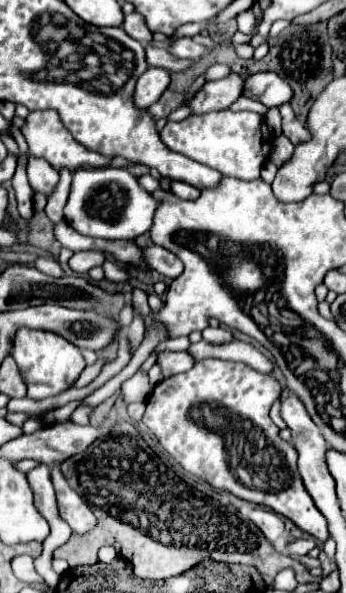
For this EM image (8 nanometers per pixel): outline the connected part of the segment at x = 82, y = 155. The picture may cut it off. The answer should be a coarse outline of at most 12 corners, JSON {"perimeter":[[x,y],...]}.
{"perimeter":[[31,112],[21,128],[29,152],[55,170],[101,168],[57,112]]}

